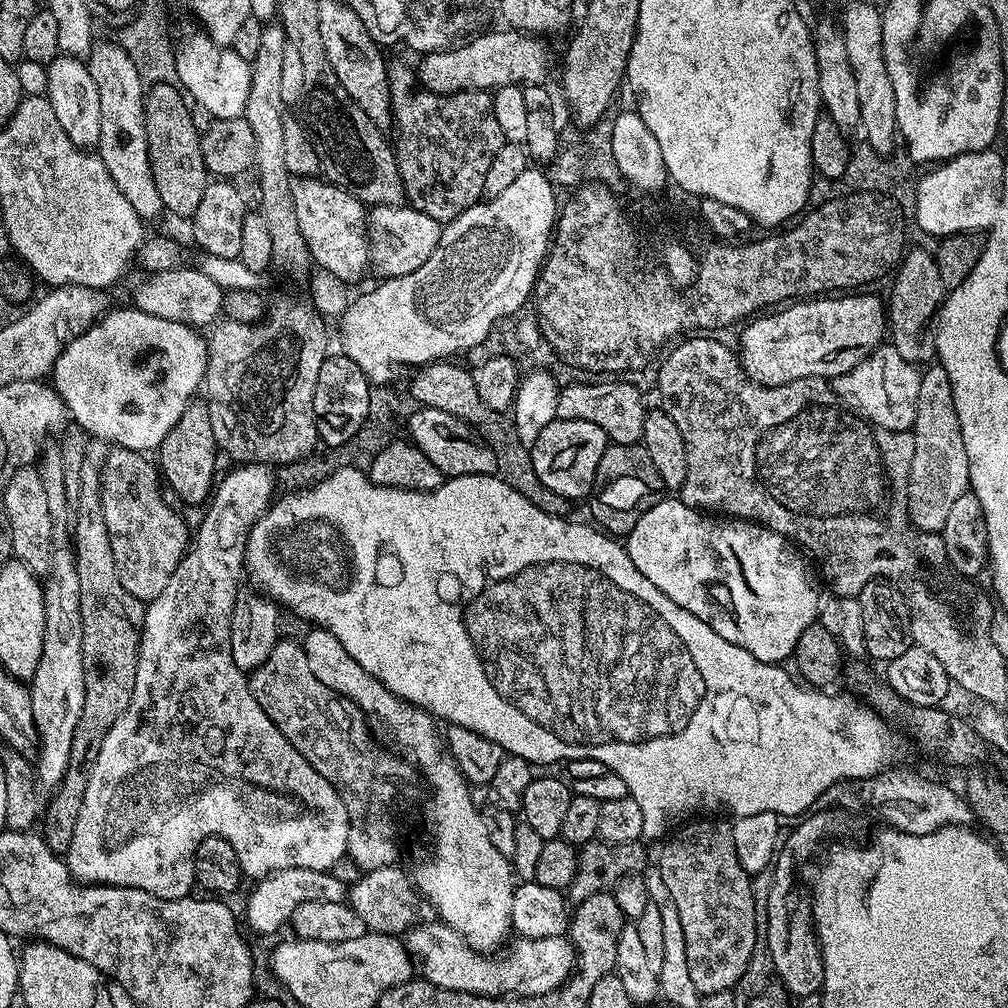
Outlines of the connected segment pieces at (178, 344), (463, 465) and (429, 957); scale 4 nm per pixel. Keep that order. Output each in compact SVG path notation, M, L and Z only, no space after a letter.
M135 306L115 308L105 312L65 346L50 373L50 384L62 398L71 419L72 416L76 419L73 420L75 427L84 429L89 437L104 441L108 446L148 454L151 448L152 451L159 449L174 422L182 418L195 397L192 395L201 391L208 365L208 342L190 324L151 316Z
M417 407L407 417L407 435L413 444L442 470L445 477L453 476L491 476L496 471L494 450L466 422L454 418L454 414L446 414L446 410Z
M421 922L415 928L408 929L406 933L406 947L409 953L414 957L419 971L420 968L424 971L421 972L423 979L428 980L434 986L454 990L455 992L474 993L476 996L502 996L507 998L511 995L541 996L542 994L550 994L556 991L557 988L563 988L565 984L573 979L572 964L574 968L578 957L572 947L572 941L567 935L534 938L533 940L516 938L499 954L485 954L475 952L464 941L464 937L458 935L449 924L443 922L435 923L427 924L427 922Z

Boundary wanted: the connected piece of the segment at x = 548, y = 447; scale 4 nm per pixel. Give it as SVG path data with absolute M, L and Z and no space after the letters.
M554 419L542 426L538 438L530 445L534 470L538 470L538 478L542 478L554 494L563 496L569 502L580 500L583 496L591 497L596 487L598 462L602 462L602 454L609 443L602 426L594 426L594 422Z

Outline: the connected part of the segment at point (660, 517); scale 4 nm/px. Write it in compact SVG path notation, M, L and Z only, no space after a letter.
M661 498L653 508L646 510L646 514L642 514L642 518L638 518L634 530L628 533L626 547L634 566L638 566L638 570L642 570L642 574L646 574L646 578L650 578L650 582L654 582L654 586L658 586L658 590L662 590L662 594L666 594L666 598L670 598L670 602L674 602L682 610L690 610L690 614L694 614L694 618L706 622L706 626L710 626L710 630L714 630L714 634L722 634L722 638L726 638L726 642L730 642L734 646L742 646L742 650L750 650L750 654L754 654L754 658L758 658L763 664L780 664L784 662L784 659L787 661L793 655L802 632L817 621L819 614L818 602L822 592L821 589L816 589L812 585L812 576L808 573L807 566L804 565L803 558L805 559L805 557L793 547L785 536L779 536L778 533L771 532L769 528L746 520L717 518L715 515L705 514L686 506L679 498L668 499Z

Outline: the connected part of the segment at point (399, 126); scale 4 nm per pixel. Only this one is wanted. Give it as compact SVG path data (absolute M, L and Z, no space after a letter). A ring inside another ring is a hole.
M389 63L388 78L389 92L392 95L392 115L394 117L394 151L396 153L396 165L402 178L405 201L414 210L425 212L430 218L436 216L450 216L456 212L459 216L463 210L467 210L464 204L468 200L481 199L484 192L484 168L490 170L490 163L502 150L506 143L502 134L502 126L498 126L498 118L494 114L493 93L488 90L479 92L455 92L449 96L436 96L430 90L418 86L416 73L404 64ZM448 140L456 140L456 152L460 156L452 156L452 172L448 172ZM433 144L436 153L428 164L428 147Z

